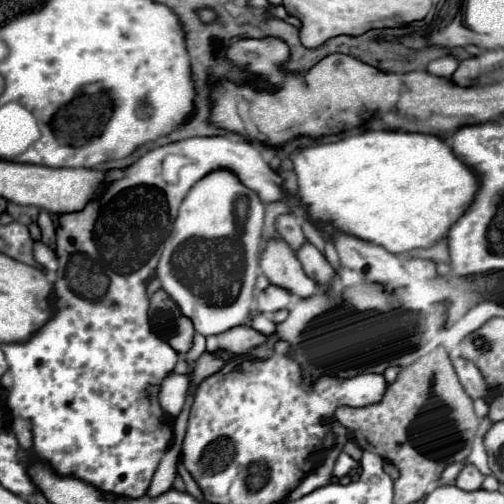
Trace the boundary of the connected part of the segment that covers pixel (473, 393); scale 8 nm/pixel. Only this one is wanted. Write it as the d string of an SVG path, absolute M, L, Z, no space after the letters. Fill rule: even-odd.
M455 359L453 361L453 367L455 367L455 373L459 377L459 383L463 385L463 389L467 391L467 395L471 399L485 399L487 403L493 401L493 397L489 395L489 389L485 385L485 379L481 375L481 371L467 359Z

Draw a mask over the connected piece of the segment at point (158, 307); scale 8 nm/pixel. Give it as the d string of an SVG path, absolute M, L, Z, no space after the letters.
M163 289L151 295L149 319L151 319L153 333L159 339L167 341L177 353L185 355L191 349L193 335L195 335L193 323L177 309L175 301Z

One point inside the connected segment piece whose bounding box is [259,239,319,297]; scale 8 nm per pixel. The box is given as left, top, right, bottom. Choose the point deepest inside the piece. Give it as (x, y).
(278, 262)

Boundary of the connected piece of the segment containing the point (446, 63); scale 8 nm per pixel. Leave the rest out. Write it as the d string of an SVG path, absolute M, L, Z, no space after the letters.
M451 55L441 57L439 63L437 63L437 77L445 77L447 79L455 71L455 67L457 67L457 59L455 57L451 57Z

